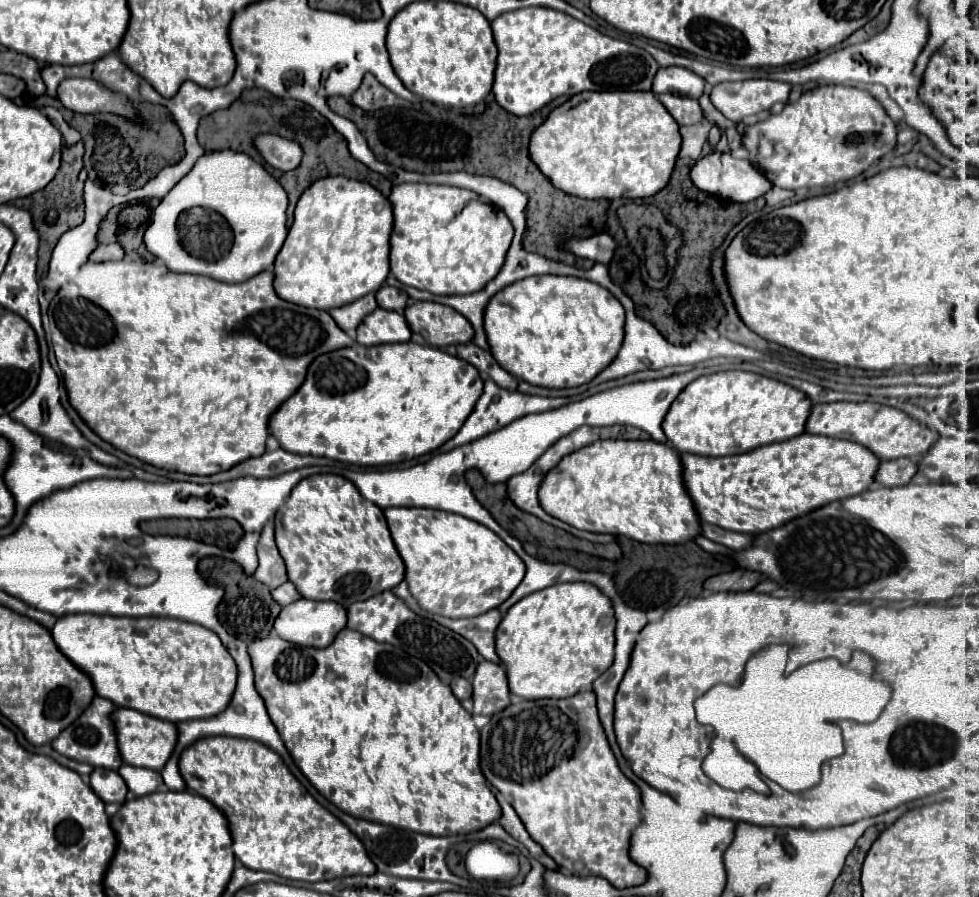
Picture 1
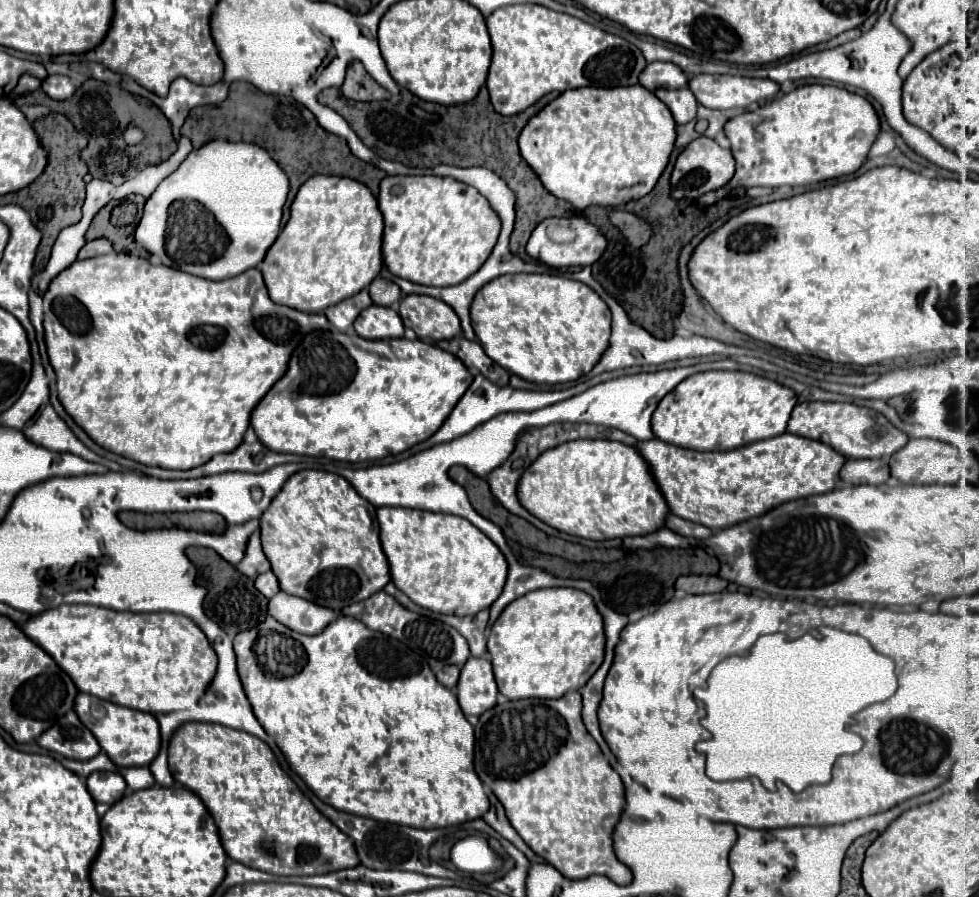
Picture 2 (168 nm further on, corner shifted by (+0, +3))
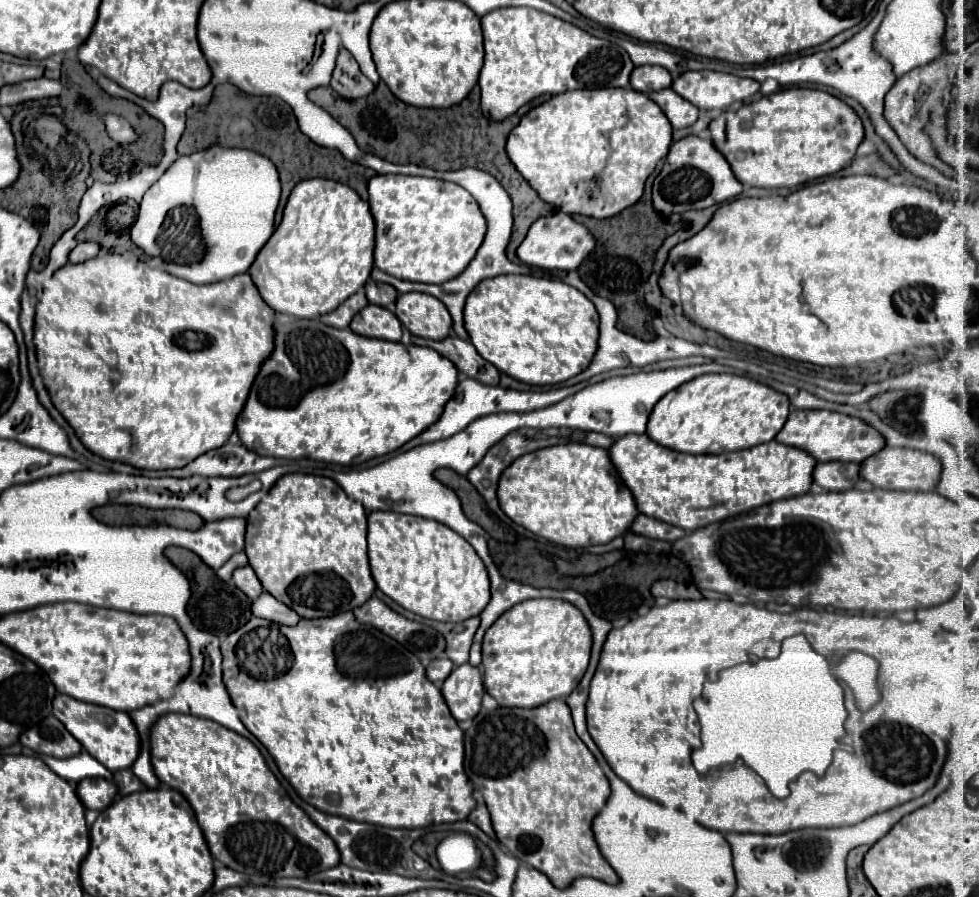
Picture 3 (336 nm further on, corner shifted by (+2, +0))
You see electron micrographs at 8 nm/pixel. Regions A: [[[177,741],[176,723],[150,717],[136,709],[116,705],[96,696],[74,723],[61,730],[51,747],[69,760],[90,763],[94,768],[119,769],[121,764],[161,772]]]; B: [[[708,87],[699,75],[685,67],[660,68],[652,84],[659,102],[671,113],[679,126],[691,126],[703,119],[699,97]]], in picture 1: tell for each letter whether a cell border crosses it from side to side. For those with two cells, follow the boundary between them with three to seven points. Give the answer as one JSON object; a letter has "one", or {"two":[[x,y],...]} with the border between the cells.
{"A":{"two":[[117,708],[109,715],[109,719],[112,722],[117,751],[122,763]]},"B":{"two":[[658,96],[663,92],[671,92],[673,94],[690,96],[697,100]]}}

